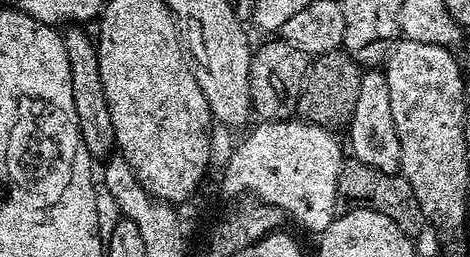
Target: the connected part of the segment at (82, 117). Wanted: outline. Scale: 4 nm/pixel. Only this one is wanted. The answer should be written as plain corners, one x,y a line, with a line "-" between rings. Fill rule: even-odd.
72,26
63,33
66,46
66,58
70,62
70,90
74,90
74,114
78,114
78,130
82,134
82,142
86,142
86,150
93,161
104,162
117,151
114,138
114,121
110,118
110,106
106,102
106,90
102,90
102,74
98,66
98,54
93,37
83,32
83,27

